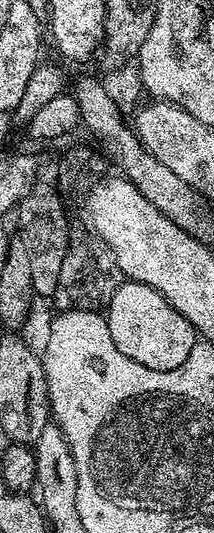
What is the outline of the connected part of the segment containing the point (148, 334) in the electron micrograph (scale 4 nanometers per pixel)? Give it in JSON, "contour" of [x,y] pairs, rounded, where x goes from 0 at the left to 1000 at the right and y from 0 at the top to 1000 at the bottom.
{"contour":[[[579,527],[542,542],[486,597],[523,625],[523,647],[654,685],[734,696],[799,696],[879,674],[916,642],[907,612],[729,542],[668,531]]]}

